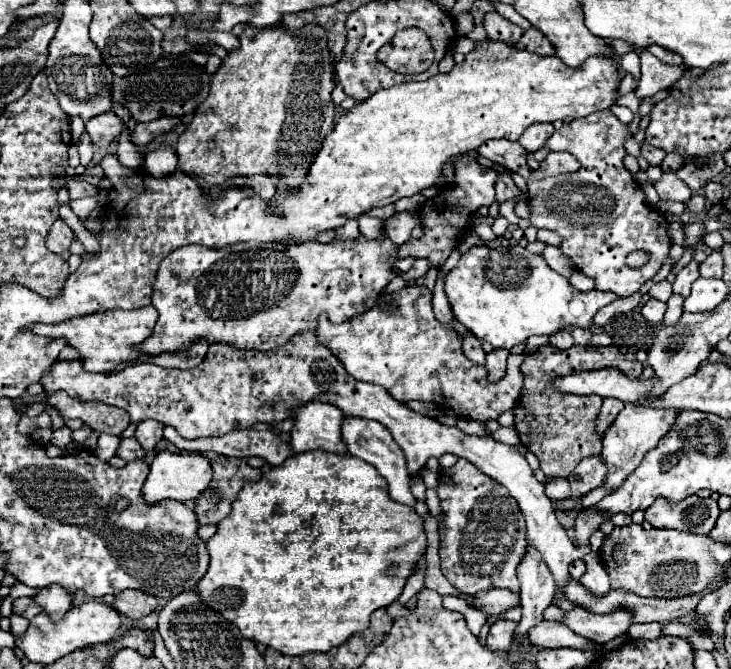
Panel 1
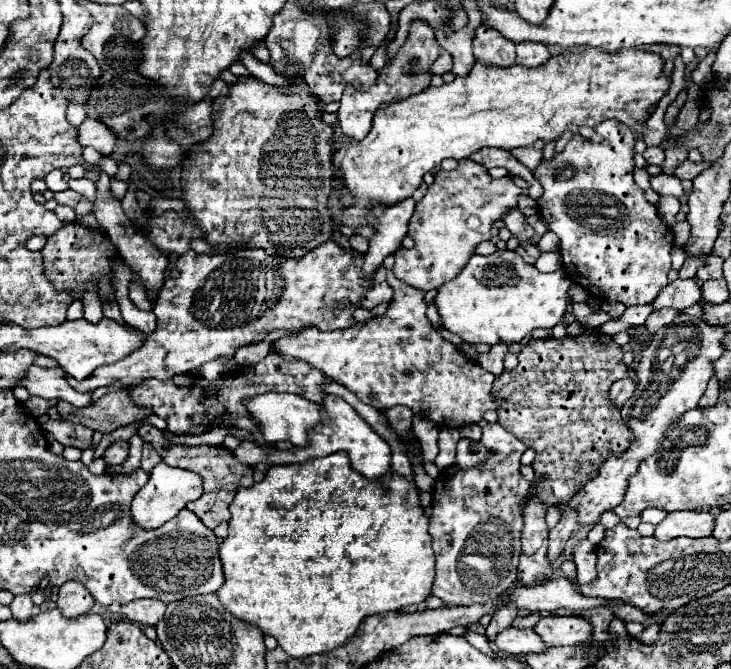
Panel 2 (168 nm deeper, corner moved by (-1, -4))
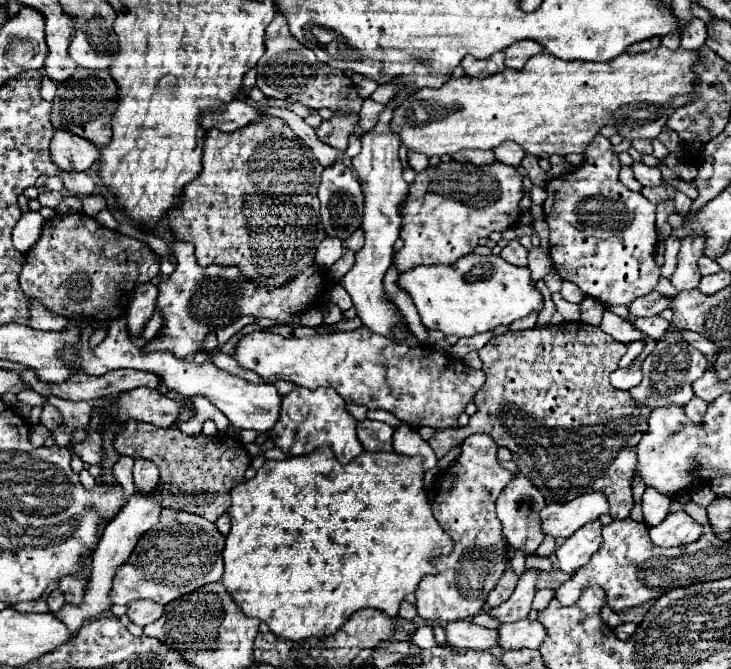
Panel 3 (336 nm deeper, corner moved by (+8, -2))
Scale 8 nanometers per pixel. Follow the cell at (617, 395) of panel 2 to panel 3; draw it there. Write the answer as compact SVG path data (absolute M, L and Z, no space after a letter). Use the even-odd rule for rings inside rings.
M636 359L630 367L626 367L626 369L616 369L616 371L610 375L610 381L612 381L612 385L618 387L618 389L632 389L632 387L636 387L636 385L642 381L640 369L642 369L642 361Z

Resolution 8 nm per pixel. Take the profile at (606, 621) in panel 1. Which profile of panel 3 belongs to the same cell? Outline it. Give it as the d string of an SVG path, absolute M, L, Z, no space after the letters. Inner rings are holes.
M516 621L498 627L498 647L508 649L538 649L546 637L546 631L540 621Z

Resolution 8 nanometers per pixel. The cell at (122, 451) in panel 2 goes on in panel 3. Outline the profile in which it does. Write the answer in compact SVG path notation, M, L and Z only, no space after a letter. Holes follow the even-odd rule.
M88 431L86 439L80 443L74 443L72 453L78 455L84 463L88 465L96 465L102 459L102 435L98 431Z

